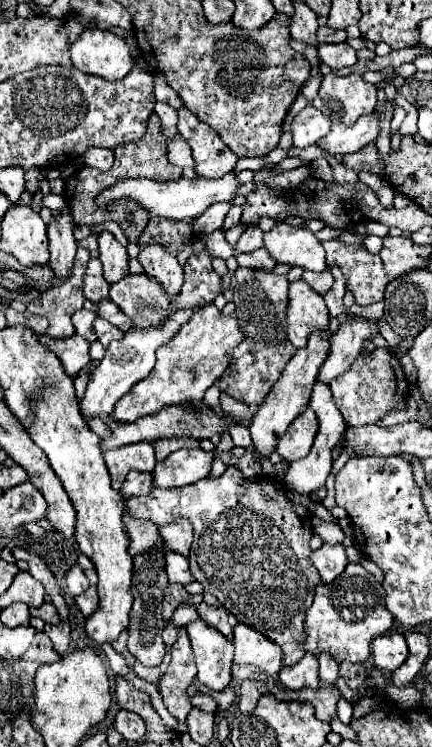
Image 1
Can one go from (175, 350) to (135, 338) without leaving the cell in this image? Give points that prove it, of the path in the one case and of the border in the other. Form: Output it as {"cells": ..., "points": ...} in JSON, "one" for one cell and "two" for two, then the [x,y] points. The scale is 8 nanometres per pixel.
{"cells":"two","points":[[150,372],[153,371],[156,362],[156,351],[164,343],[170,342],[170,339],[177,334],[180,327],[184,324]]}

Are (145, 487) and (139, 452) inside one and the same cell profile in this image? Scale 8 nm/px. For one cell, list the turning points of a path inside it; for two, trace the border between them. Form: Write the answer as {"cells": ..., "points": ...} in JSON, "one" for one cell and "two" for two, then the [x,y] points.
{"cells":"two","points":[[120,490],[128,473],[132,471],[151,473]]}

